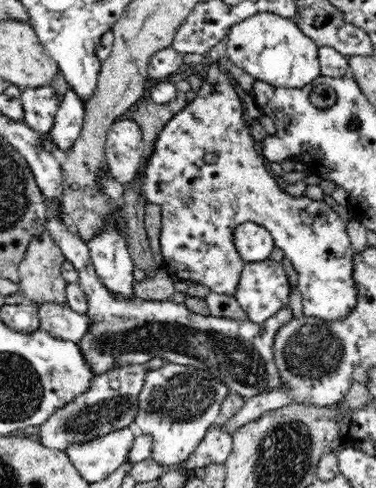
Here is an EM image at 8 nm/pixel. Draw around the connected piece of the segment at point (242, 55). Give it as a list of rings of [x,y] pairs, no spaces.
[[[261,12],[234,24],[227,34],[226,56],[256,80],[282,88],[302,88],[321,75],[319,46],[306,36],[293,19]]]

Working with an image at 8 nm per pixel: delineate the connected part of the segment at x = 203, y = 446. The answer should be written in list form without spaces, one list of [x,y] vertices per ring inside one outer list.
[[[220,422],[211,424],[209,432],[204,436],[194,452],[180,465],[188,470],[210,466],[210,464],[225,464],[232,452],[232,436],[222,430]]]

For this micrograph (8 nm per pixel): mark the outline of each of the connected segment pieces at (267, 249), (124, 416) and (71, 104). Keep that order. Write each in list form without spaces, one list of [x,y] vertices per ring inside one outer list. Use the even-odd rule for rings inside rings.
[[[254,222],[239,224],[233,232],[233,243],[245,262],[260,262],[270,259],[275,247],[270,232]]]
[[[128,364],[90,380],[90,388],[54,412],[38,428],[38,443],[46,448],[64,451],[72,444],[83,444],[110,432],[127,428],[138,414],[138,394],[149,371],[145,364]]]
[[[68,89],[55,114],[54,126],[49,130],[50,139],[56,143],[57,152],[66,152],[78,138],[85,119],[85,103]]]

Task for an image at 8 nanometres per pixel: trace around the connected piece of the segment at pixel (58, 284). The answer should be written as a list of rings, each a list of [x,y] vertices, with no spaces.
[[[49,232],[33,236],[28,244],[24,260],[17,266],[19,272],[19,293],[27,303],[42,305],[45,303],[68,304],[65,288],[67,280],[62,276],[61,266],[65,256],[58,245],[50,238]]]

